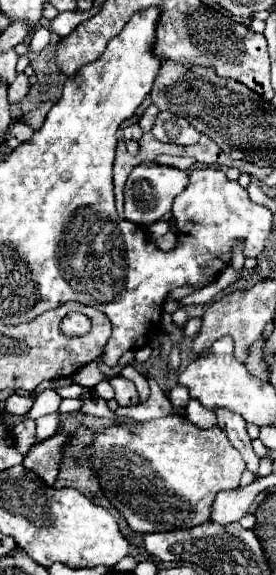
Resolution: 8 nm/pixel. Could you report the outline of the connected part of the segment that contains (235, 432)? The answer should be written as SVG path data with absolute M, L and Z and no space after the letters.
M216 408L216 418L218 418L218 426L222 430L228 432L228 438L232 442L232 446L242 454L244 462L248 464L248 470L252 470L258 476L258 456L252 450L252 440L246 432L246 422L242 420L242 416L236 416L234 412L226 410L226 408Z

